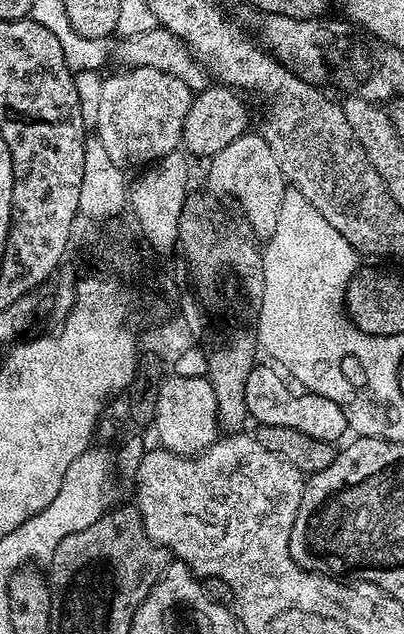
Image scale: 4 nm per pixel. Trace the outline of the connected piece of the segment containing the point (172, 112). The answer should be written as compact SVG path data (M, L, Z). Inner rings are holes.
M127 67L122 71L124 73L103 77L94 132L113 163L124 171L130 171L134 165L147 167L180 148L193 90L181 79L153 67Z

